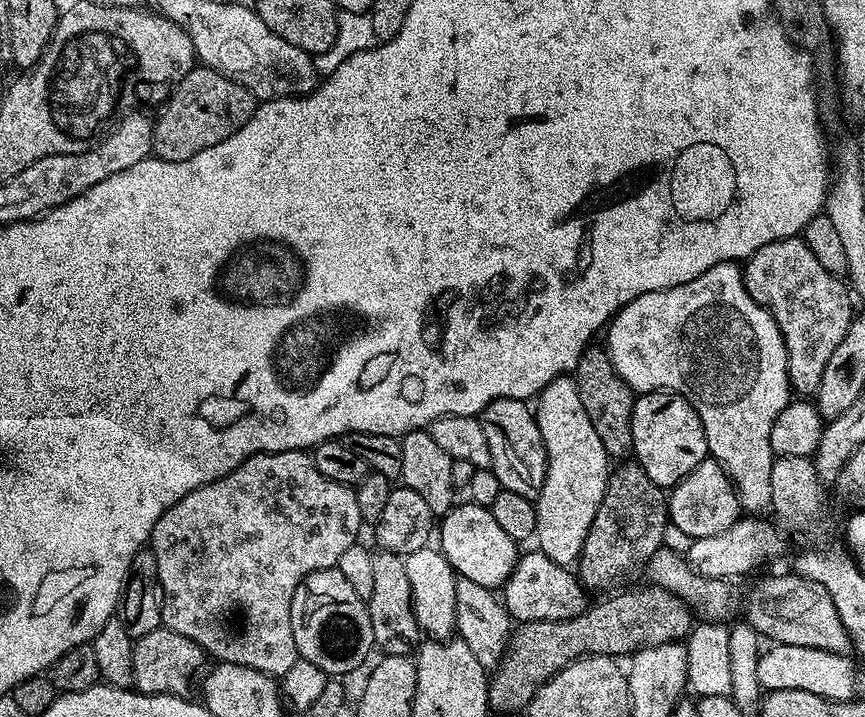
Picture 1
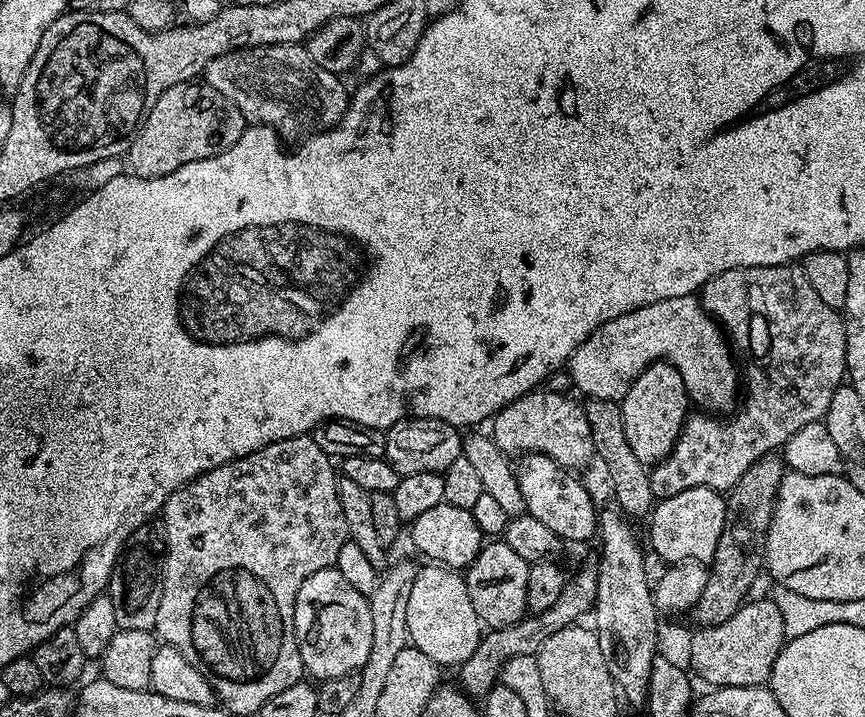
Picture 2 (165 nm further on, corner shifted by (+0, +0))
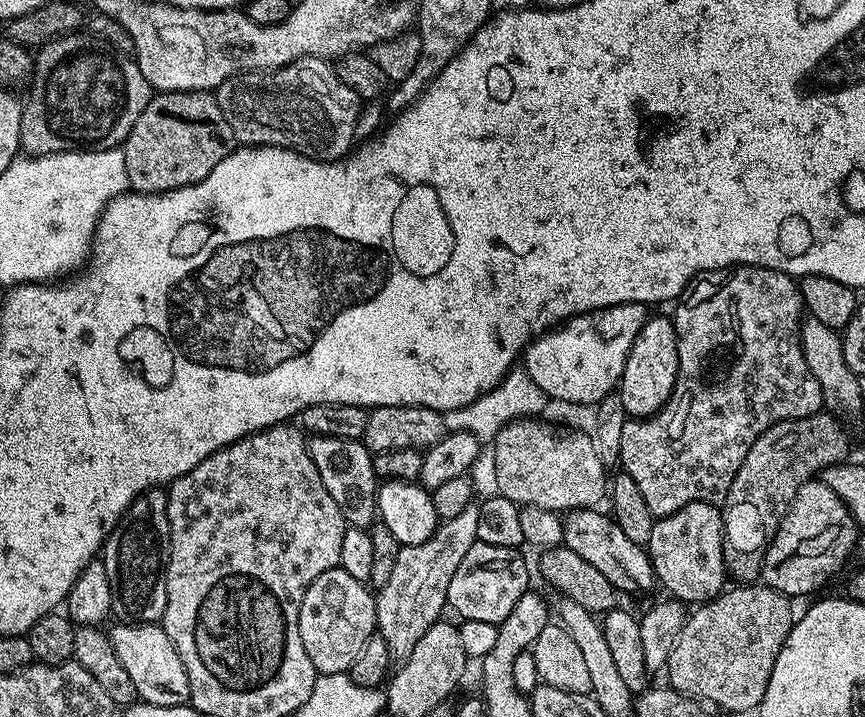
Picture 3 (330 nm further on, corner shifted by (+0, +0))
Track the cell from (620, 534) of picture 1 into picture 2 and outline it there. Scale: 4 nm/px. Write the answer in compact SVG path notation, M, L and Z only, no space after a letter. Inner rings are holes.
M595 567L580 568L576 573L571 573L570 578L565 579L564 589L558 597L558 602L550 606L550 610L525 615L523 620L511 624L505 628L494 628L483 633L478 642L478 648L474 654L467 658L464 664L458 668L460 680L459 687L463 688L473 698L483 698L488 691L496 685L500 679L502 666L510 658L519 656L535 656L539 652L542 642L550 638L550 634L558 634L558 630L571 628L584 615L591 613L596 606L596 570Z

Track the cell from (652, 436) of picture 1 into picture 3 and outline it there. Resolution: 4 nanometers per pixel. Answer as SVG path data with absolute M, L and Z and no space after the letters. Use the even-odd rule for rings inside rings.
M653 315L642 326L626 366L622 370L618 395L627 415L632 418L654 416L656 411L670 398L678 378L678 346L676 345L676 326L671 319Z

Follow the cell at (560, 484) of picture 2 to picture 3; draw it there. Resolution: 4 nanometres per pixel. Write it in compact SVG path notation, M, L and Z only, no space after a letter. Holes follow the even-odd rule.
M599 507L575 508L563 517L563 547L574 550L574 554L586 558L590 566L595 566L616 587L617 593L648 592L657 587L656 572L652 568L652 559L648 557L645 545L630 542L626 534L622 534L622 526L618 526L607 511L600 512Z

